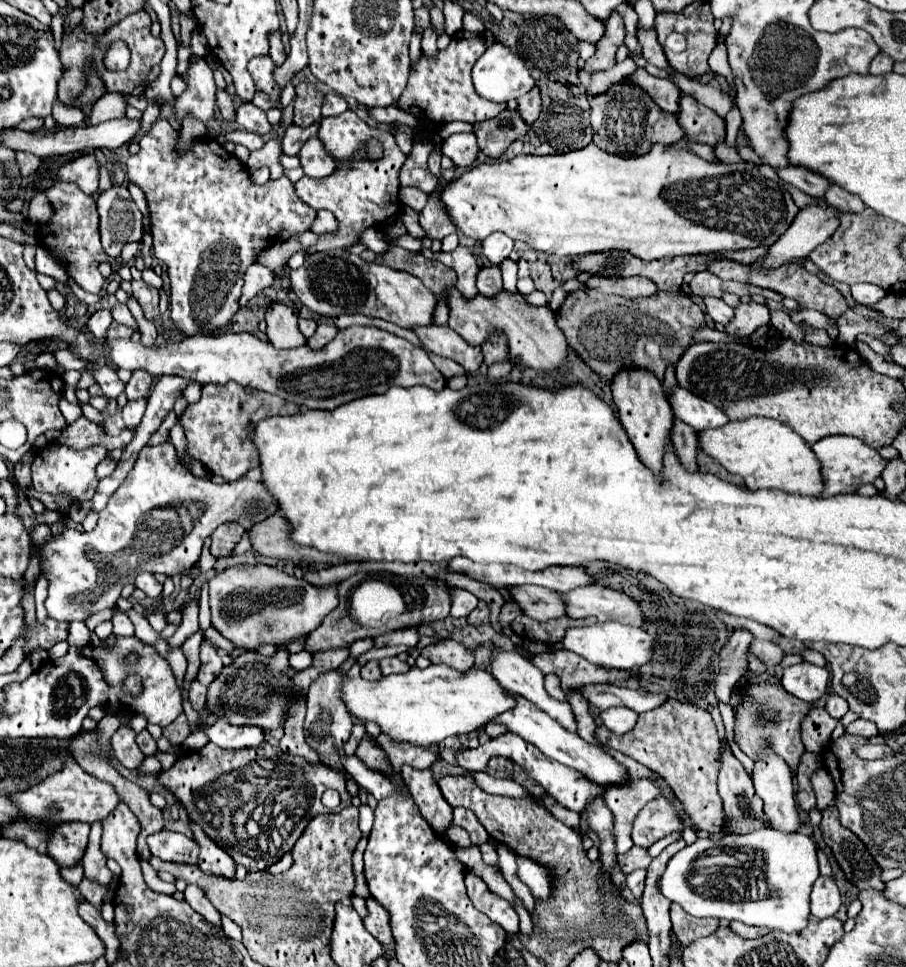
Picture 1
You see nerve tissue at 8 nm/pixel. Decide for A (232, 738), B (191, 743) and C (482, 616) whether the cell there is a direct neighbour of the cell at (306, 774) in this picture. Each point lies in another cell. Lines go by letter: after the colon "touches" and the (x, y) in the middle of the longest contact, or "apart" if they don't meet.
A: touches (236, 749)
B: touches (197, 749)
C: apart

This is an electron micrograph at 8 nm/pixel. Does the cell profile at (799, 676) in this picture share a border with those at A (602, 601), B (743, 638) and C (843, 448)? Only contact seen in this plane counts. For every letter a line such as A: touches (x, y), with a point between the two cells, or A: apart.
A: apart
B: apart
C: apart

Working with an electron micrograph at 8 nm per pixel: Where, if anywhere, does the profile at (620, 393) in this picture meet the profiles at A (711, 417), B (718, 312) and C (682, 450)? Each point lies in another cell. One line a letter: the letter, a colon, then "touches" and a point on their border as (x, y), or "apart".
A: touches (669, 404)
B: apart
C: touches (671, 431)

